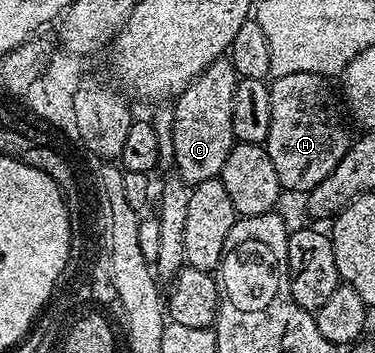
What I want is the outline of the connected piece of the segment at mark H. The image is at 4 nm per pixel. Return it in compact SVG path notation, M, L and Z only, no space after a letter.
M293 73L271 83L272 121L264 145L285 191L309 192L331 174L349 146L350 135L327 82L321 74Z

